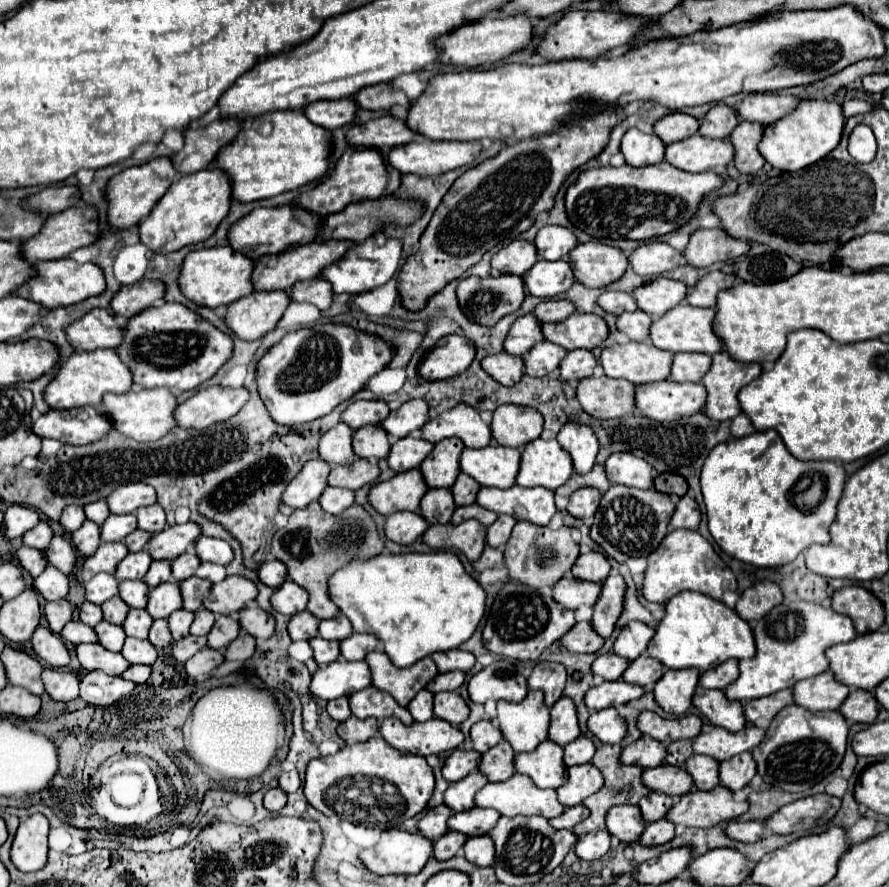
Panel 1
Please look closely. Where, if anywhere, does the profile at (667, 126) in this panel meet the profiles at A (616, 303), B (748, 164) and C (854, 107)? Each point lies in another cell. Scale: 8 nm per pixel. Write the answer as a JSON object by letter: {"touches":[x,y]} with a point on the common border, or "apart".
{"A":"apart","B":"apart","C":"apart"}

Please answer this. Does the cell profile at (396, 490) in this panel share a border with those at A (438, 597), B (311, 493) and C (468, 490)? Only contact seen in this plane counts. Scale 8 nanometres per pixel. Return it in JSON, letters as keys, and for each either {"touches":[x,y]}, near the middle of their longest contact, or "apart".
{"A":"apart","B":"apart","C":"apart"}

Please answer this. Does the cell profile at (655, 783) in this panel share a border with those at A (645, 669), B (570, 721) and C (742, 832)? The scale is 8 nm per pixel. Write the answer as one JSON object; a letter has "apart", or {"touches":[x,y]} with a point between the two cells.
{"A":"apart","B":"apart","C":"apart"}

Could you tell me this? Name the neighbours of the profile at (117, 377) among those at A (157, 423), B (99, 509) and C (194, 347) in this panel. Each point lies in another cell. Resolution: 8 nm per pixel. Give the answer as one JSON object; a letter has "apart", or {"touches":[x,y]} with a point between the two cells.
{"A":{"touches":[111,392]},"B":"apart","C":{"touches":[126,365]}}

